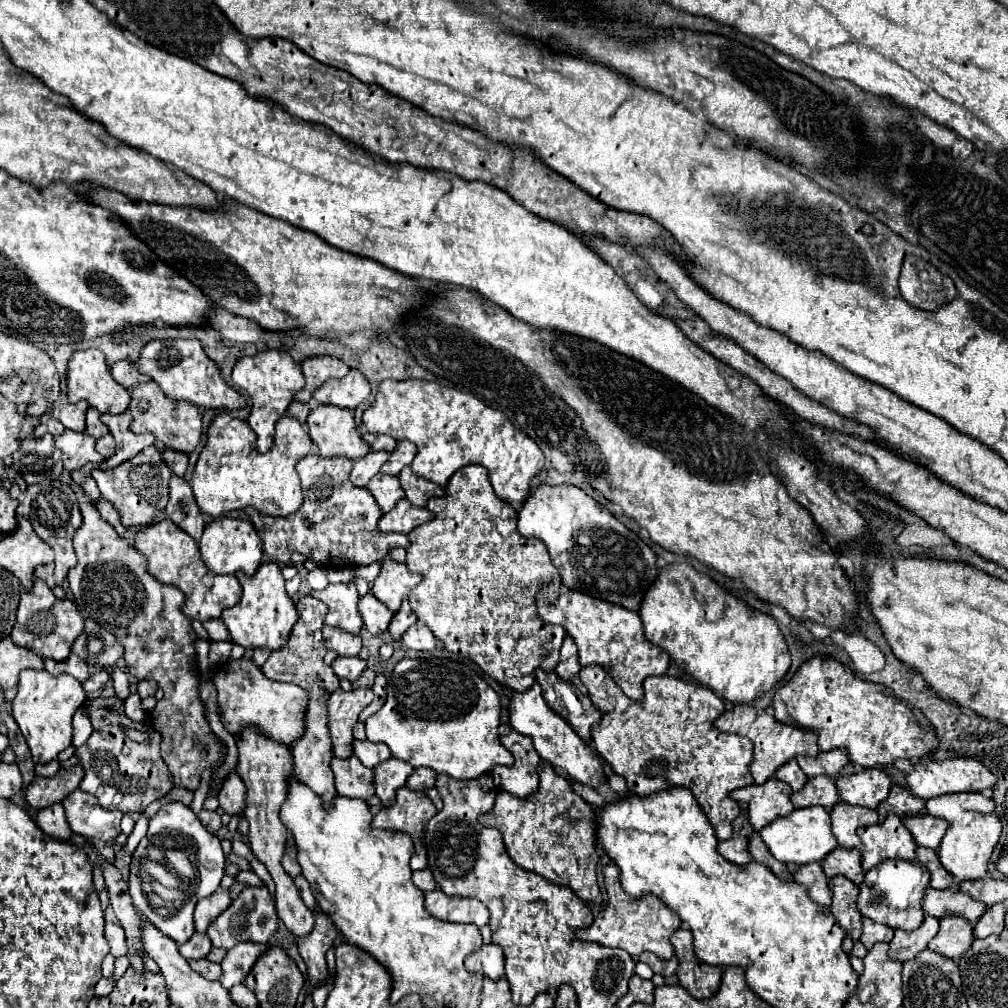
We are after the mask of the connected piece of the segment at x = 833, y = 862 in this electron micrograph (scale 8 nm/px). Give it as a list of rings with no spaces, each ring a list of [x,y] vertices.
[[[836,847],[832,853],[826,855],[826,859],[822,861],[824,873],[826,877],[836,877],[836,875],[844,875],[850,881],[854,881],[856,885],[860,885],[864,881],[864,869],[860,863],[860,851],[858,849],[842,849]]]

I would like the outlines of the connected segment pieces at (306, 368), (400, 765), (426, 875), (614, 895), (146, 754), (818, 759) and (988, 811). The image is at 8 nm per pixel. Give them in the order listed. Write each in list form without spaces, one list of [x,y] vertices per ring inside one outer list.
[[[320,355],[320,357],[308,357],[302,361],[302,371],[306,377],[306,385],[302,391],[298,391],[294,397],[302,403],[308,403],[312,397],[314,387],[318,387],[320,383],[324,383],[324,379],[332,379],[332,377],[344,377],[346,371],[350,367],[330,355]]]
[[[388,759],[384,763],[380,763],[380,767],[374,769],[376,771],[376,795],[382,801],[384,807],[394,805],[396,803],[396,791],[400,787],[406,785],[408,775],[412,773],[412,765],[400,759]]]
[[[422,869],[422,871],[414,871],[412,873],[412,881],[416,883],[416,887],[420,889],[420,891],[432,891],[432,889],[436,889],[436,881],[434,881],[434,877],[432,877],[432,873],[430,873],[430,869]]]
[[[608,863],[604,867],[604,883],[608,893],[608,905],[604,911],[600,911],[594,919],[594,923],[588,929],[576,931],[576,937],[580,941],[598,943],[604,947],[618,947],[630,953],[632,957],[638,957],[642,951],[650,951],[658,955],[658,959],[668,961],[674,955],[674,947],[670,943],[670,935],[680,927],[680,917],[674,915],[672,909],[664,907],[656,897],[644,897],[644,899],[632,899],[624,893],[620,887],[618,867],[614,863]]]
[[[96,697],[92,699],[92,705],[90,705],[90,719],[92,719],[92,727],[94,727],[94,733],[92,737],[76,751],[76,755],[80,757],[80,763],[82,767],[86,769],[86,775],[80,783],[80,789],[88,791],[90,795],[94,795],[98,799],[98,803],[106,809],[118,809],[122,813],[140,813],[144,811],[152,801],[164,797],[172,787],[172,775],[166,767],[166,763],[162,761],[160,757],[160,733],[152,729],[152,735],[150,735],[150,743],[136,743],[136,741],[130,741],[126,735],[124,735],[124,727],[132,727],[132,725],[140,725],[140,723],[134,723],[132,719],[128,719],[124,715],[124,701],[118,699],[118,697]]]
[[[832,749],[826,753],[818,753],[816,757],[796,757],[800,769],[812,779],[818,775],[838,775],[840,769],[848,763],[848,753],[844,749]]]
[[[950,793],[932,797],[926,801],[926,811],[932,817],[948,821],[948,831],[938,847],[938,857],[944,869],[956,879],[984,879],[988,859],[1000,839],[1002,823],[996,815],[994,799],[988,799],[982,793]]]

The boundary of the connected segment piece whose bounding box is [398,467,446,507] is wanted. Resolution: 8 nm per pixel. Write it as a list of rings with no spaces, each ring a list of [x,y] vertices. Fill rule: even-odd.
[[[404,467],[402,473],[398,475],[398,479],[402,483],[402,489],[406,493],[406,499],[412,505],[416,505],[416,507],[426,507],[426,501],[430,497],[444,497],[446,495],[446,491],[440,485],[414,475],[410,467]]]

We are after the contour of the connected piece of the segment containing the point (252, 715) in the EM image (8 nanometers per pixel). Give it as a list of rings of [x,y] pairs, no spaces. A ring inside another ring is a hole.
[[[250,659],[226,661],[224,665],[218,665],[212,681],[218,689],[222,723],[232,735],[238,735],[248,725],[256,725],[262,733],[276,741],[284,741],[286,745],[294,743],[296,739],[300,739],[300,735],[304,735],[308,693],[304,693],[302,687],[270,681],[262,673],[262,669],[258,669]]]

